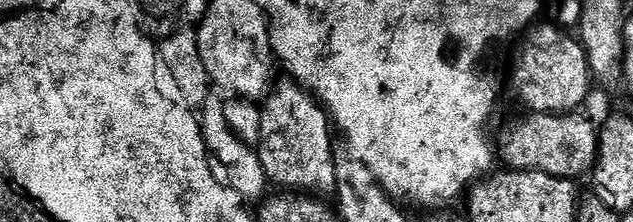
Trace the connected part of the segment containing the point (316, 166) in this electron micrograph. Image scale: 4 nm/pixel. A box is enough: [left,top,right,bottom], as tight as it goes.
[256,81,338,193]

